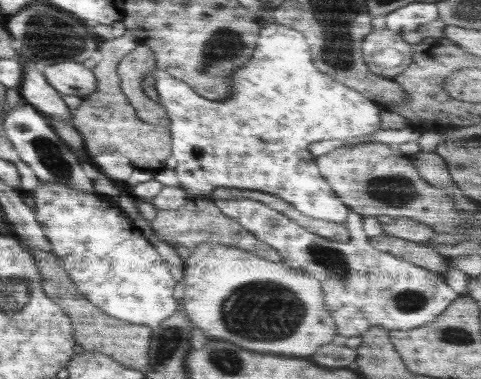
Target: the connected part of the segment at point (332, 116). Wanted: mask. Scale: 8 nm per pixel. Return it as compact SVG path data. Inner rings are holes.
M279 24L261 28L259 38L256 41L256 48L253 50L250 60L245 65L237 68L236 73L229 73L228 82L229 85L232 85L232 92L222 100L210 100L195 93L184 81L175 79L169 75L159 75L154 80L154 86L158 93L158 101L167 110L170 119L169 128L172 139L172 152L170 156L175 159L176 166L173 169L177 173L181 187L189 195L193 195L193 197L195 195L209 195L215 187L237 187L237 189L267 191L267 193L273 193L273 195L281 197L281 199L285 199L287 203L291 203L293 207L297 207L307 217L315 217L315 219L333 221L335 223L346 223L348 217L347 207L333 193L333 188L325 181L325 177L321 177L321 173L317 169L316 157L307 151L307 147L309 147L309 143L321 141L321 139L353 139L353 137L374 134L380 130L380 113L382 112L382 107L376 105L358 91L353 91L350 87L330 78L326 73L321 73L312 62L312 53L310 52L309 45L305 43L303 35L295 29L291 29L291 27L285 27L285 25Z

